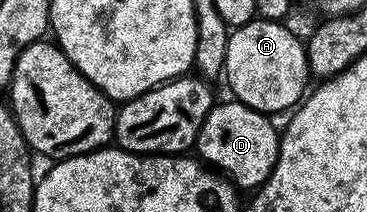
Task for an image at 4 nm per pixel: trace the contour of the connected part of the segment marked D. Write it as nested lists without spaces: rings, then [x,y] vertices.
[[[235,100],[227,101],[221,106],[220,103],[213,105],[198,132],[194,150],[209,167],[227,178],[233,187],[252,192],[272,175],[280,151],[281,135],[272,127],[273,119],[269,115]]]

